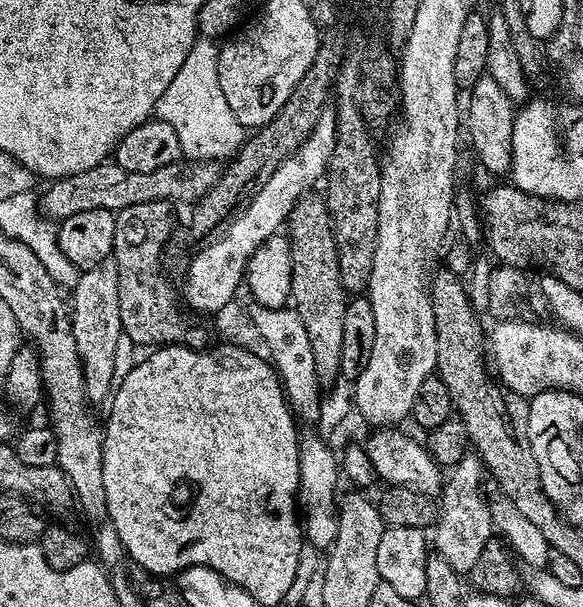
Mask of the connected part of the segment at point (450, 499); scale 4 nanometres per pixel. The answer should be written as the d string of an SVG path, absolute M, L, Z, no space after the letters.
M474 452L466 453L452 467L440 494L437 523L432 530L433 549L440 556L444 556L444 560L448 560L448 564L460 576L469 575L472 564L476 564L480 552L484 552L484 544L492 541L494 521L490 518L487 495L482 495L482 474L484 475L484 463Z

